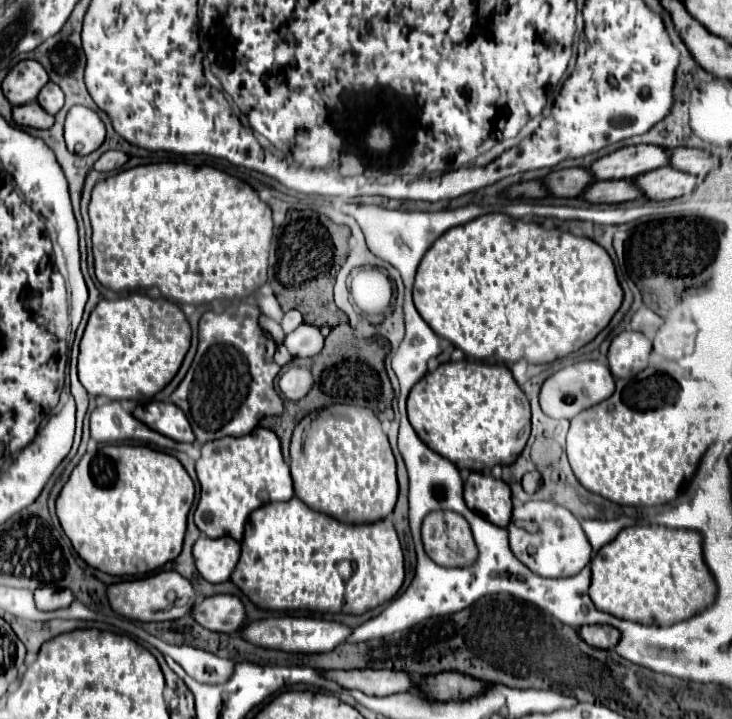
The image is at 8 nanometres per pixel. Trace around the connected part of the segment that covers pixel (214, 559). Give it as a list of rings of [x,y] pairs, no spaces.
[[[200,537],[194,545],[194,561],[200,575],[210,583],[224,583],[230,579],[240,559],[240,543],[232,537]]]

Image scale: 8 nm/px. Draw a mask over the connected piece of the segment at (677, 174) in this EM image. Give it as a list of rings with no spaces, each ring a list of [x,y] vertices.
[[[662,167],[662,171],[648,171],[646,175],[640,175],[636,183],[640,185],[646,199],[668,201],[692,193],[698,185],[698,179],[674,167]]]

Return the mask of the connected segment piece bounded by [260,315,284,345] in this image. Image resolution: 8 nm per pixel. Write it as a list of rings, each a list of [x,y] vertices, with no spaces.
[[[260,315],[260,327],[276,341],[276,345],[282,345],[284,343],[284,331],[282,331],[282,327],[276,321],[268,319],[266,315]]]

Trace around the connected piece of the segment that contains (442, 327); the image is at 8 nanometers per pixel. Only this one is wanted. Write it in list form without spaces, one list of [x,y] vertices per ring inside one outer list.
[[[506,213],[482,215],[466,225],[452,227],[442,237],[438,237],[420,261],[414,289],[420,293],[420,295],[414,295],[414,305],[416,305],[418,313],[422,315],[422,319],[434,329],[436,335],[452,341],[456,347],[460,347],[470,357],[476,357],[476,359],[496,357],[498,361],[504,361],[504,363],[516,363],[520,359],[526,359],[528,363],[550,363],[554,359],[560,359],[560,357],[566,357],[566,355],[578,351],[580,347],[590,343],[610,323],[610,319],[614,317],[614,313],[618,311],[618,307],[622,303],[622,287],[618,283],[614,263],[612,263],[610,255],[598,243],[594,243],[588,237],[576,237],[572,233],[564,233],[560,229],[544,229],[538,223],[524,223],[524,221],[514,219]]]

